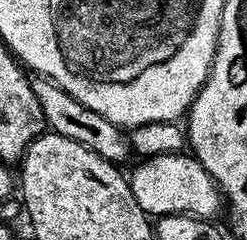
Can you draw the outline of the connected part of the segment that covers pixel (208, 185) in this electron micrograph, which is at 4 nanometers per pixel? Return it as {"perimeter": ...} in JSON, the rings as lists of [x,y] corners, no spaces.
{"perimeter":[[[181,152],[159,153],[157,156],[144,157],[133,168],[133,173],[128,173],[127,179],[131,186],[131,194],[135,194],[135,202],[150,217],[175,216],[178,214],[188,214],[200,216],[202,218],[213,218],[217,212],[217,203],[222,203],[223,196],[212,178],[203,170],[203,166],[194,160],[192,155]]]}

